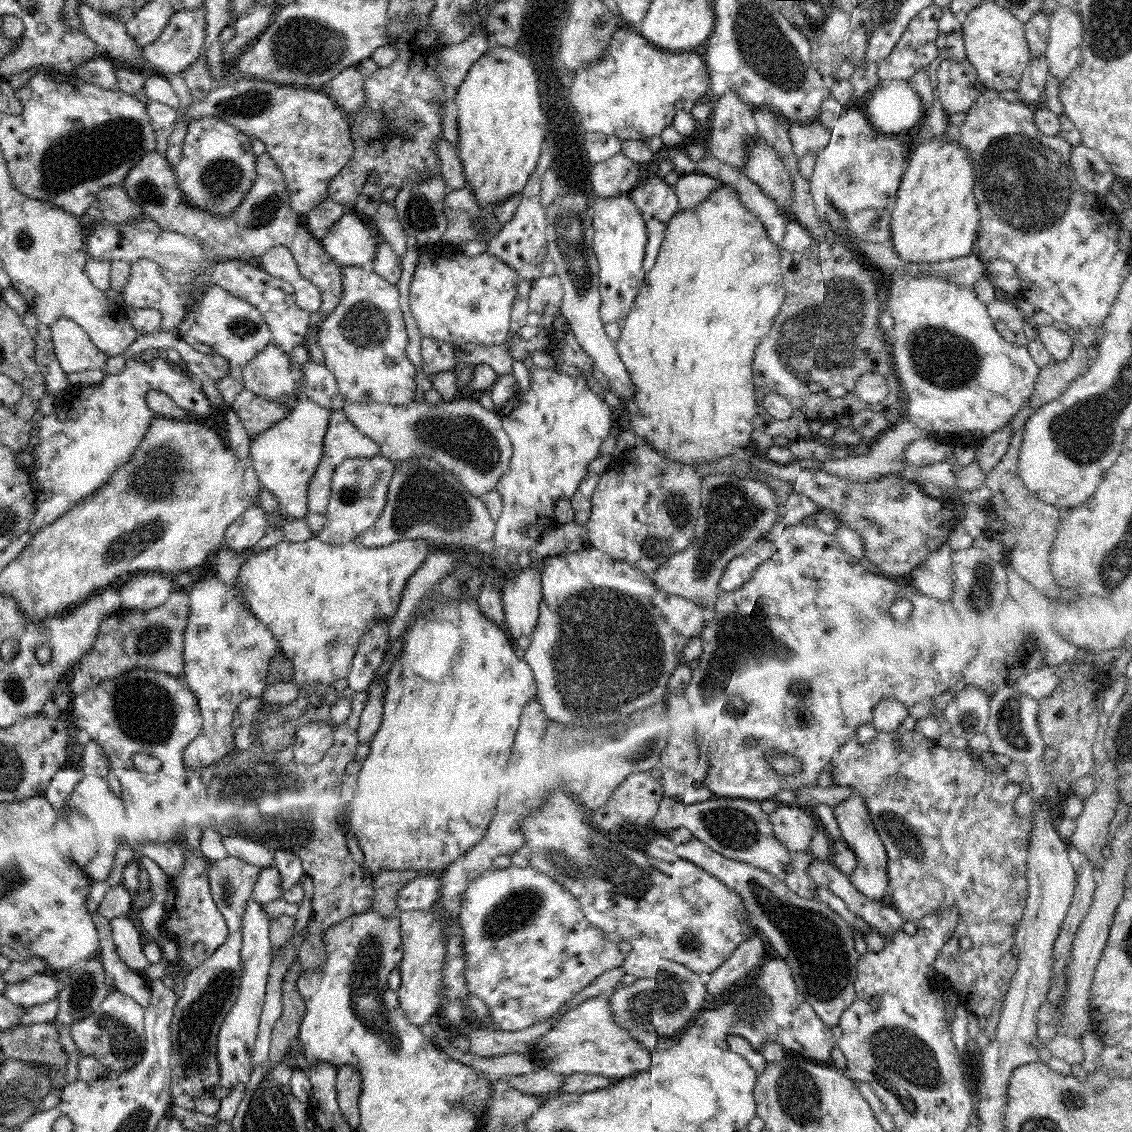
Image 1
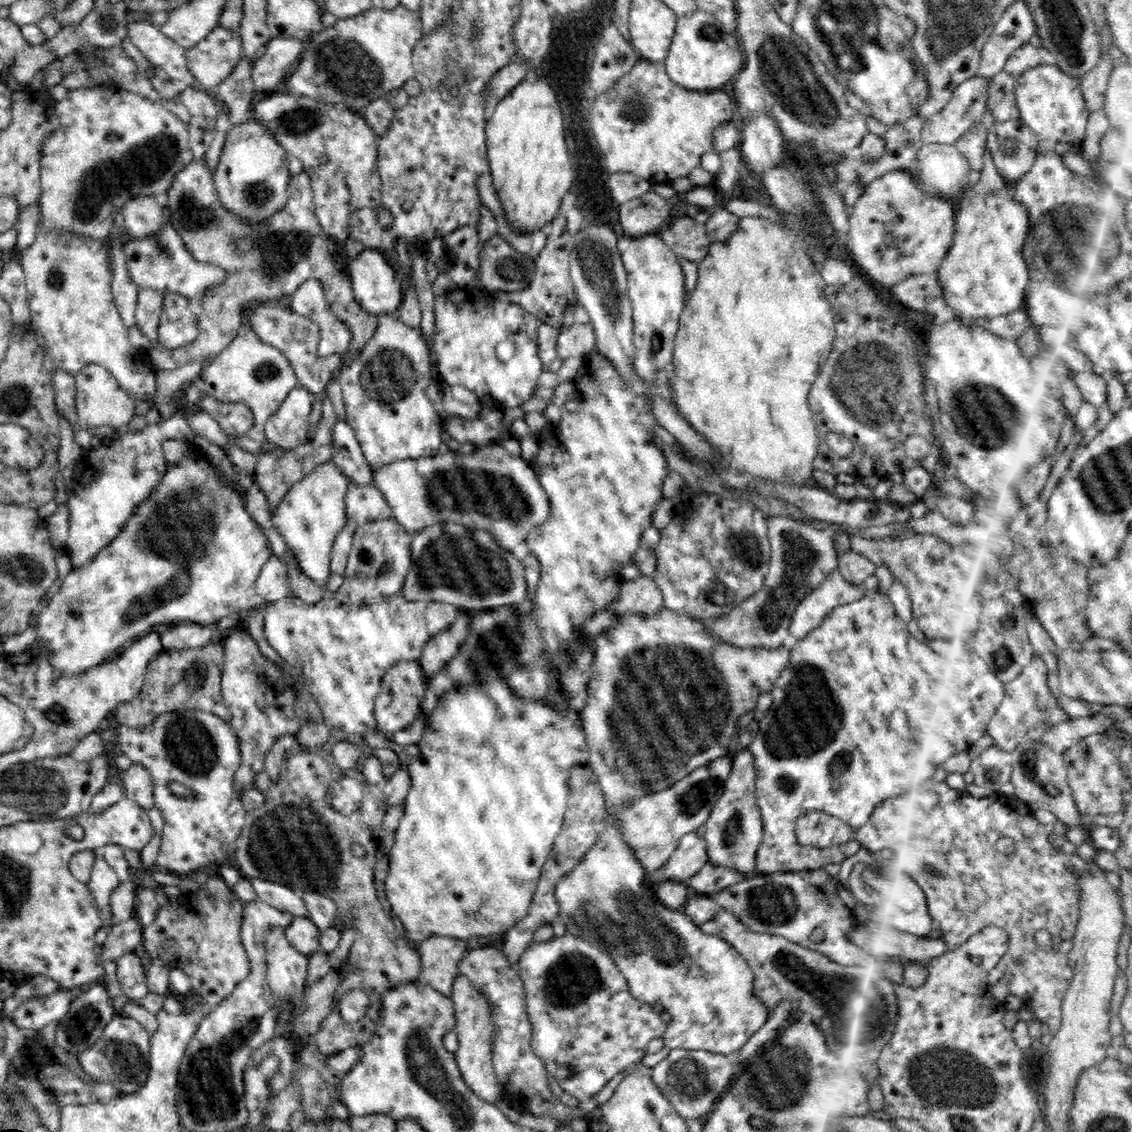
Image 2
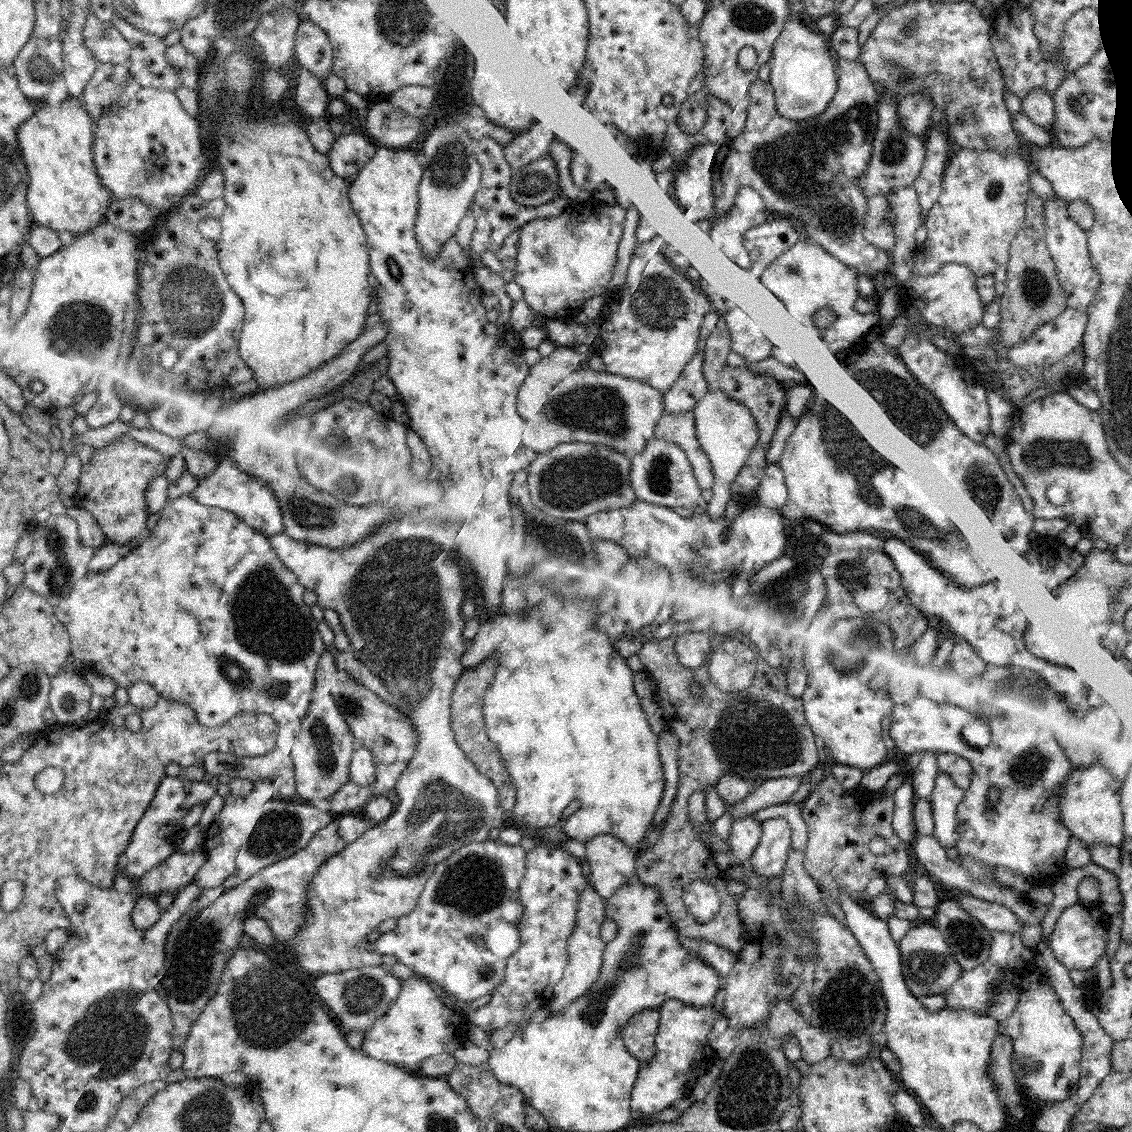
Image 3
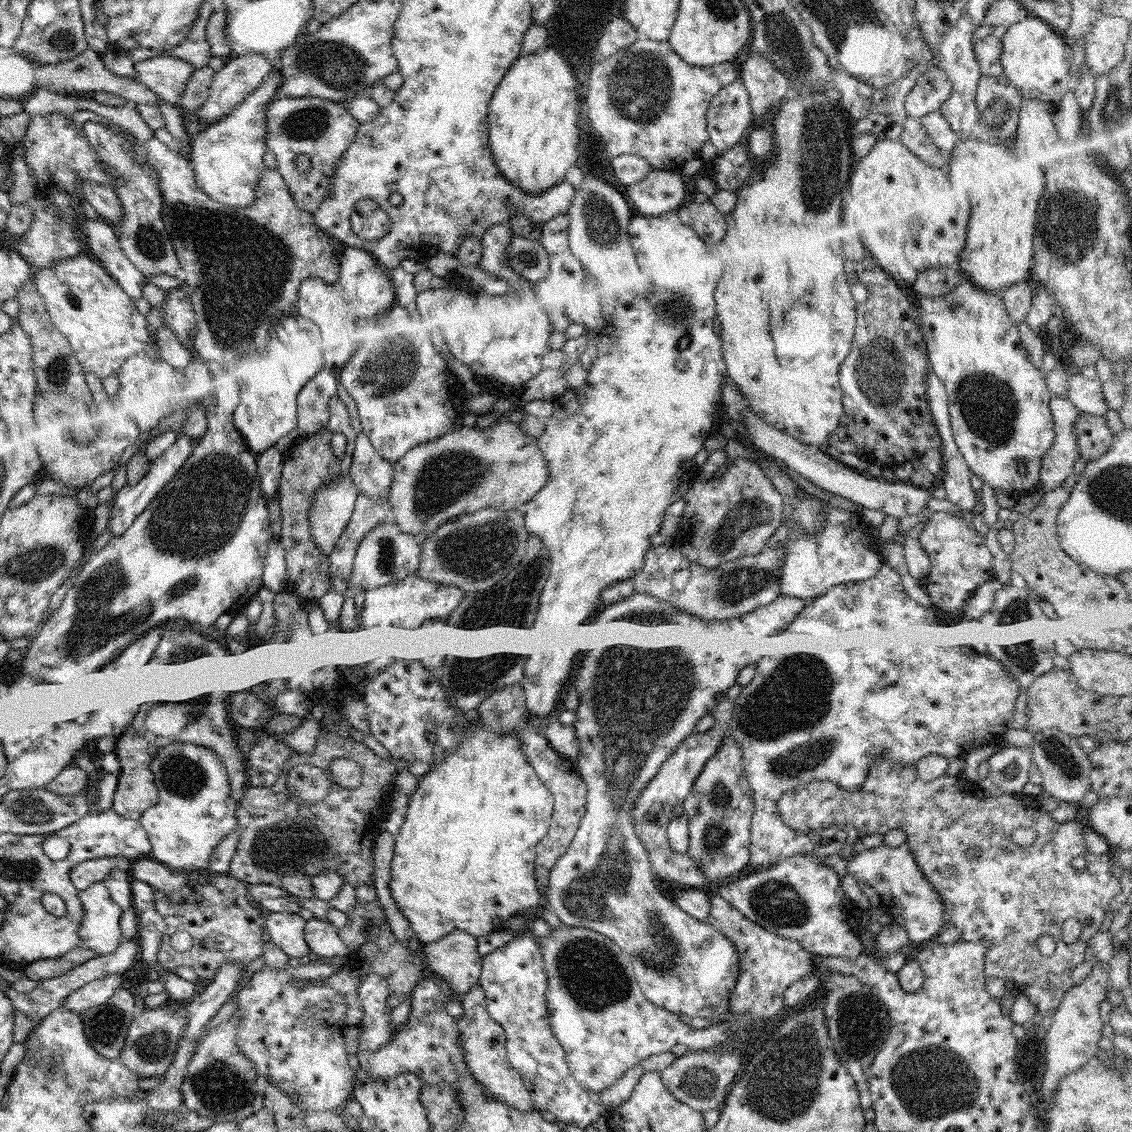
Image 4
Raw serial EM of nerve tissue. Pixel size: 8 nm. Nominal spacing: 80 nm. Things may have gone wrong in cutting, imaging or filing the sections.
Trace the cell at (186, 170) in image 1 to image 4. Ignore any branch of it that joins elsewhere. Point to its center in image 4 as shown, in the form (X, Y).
(226, 158)

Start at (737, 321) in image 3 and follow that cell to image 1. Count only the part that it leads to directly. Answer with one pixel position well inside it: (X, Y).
(268, 375)

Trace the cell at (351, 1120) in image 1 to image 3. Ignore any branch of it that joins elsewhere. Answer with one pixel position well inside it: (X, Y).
(638, 1033)

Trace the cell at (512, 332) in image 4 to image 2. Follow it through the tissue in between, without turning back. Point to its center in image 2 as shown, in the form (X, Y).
(466, 333)

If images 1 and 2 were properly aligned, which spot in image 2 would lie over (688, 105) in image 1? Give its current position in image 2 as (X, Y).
(712, 146)

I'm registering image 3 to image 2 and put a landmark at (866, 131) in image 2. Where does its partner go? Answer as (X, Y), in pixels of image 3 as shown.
(180, 47)

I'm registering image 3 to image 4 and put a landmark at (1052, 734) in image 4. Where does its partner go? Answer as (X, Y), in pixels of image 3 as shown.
(28, 666)

